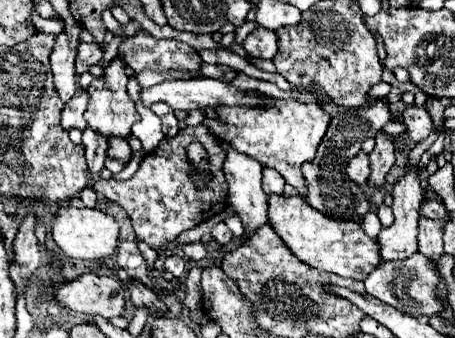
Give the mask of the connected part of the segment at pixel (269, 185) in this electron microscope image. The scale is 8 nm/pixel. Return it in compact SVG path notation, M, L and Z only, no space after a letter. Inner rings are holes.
M264 169L264 179L262 179L262 189L266 193L282 193L284 191L284 177L276 169Z

